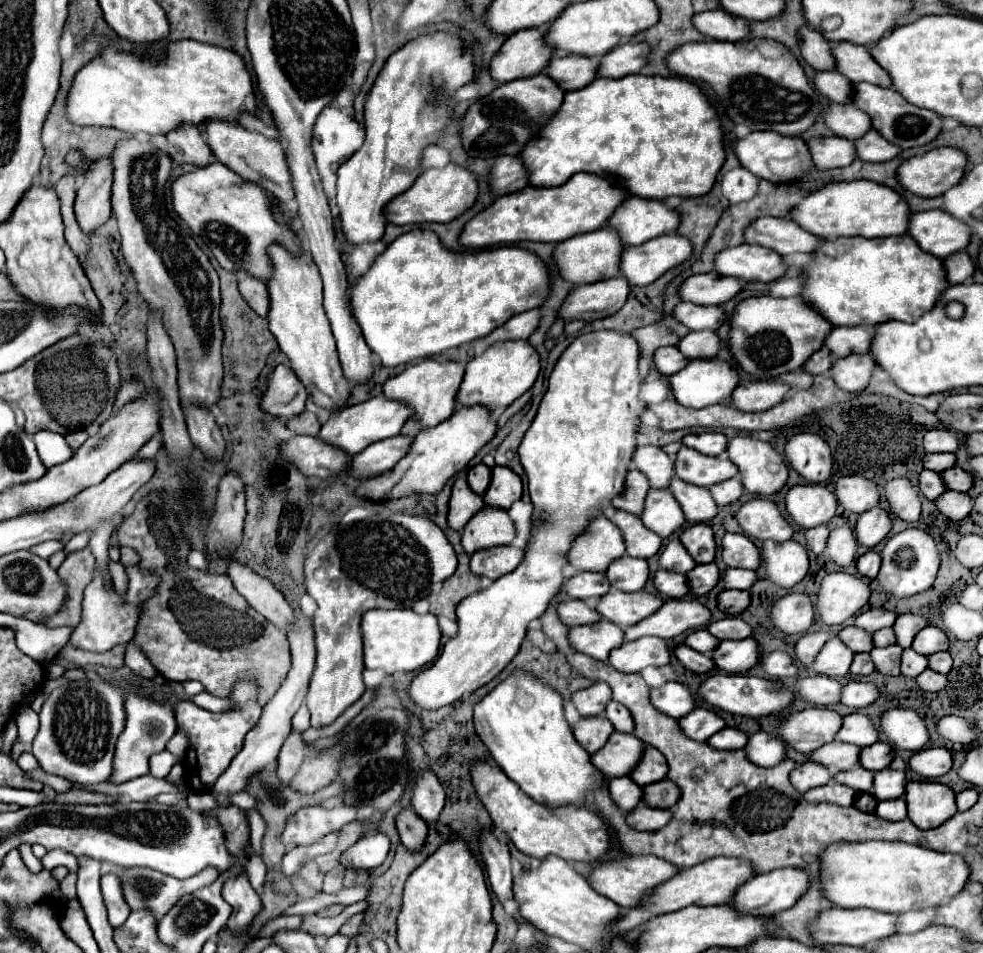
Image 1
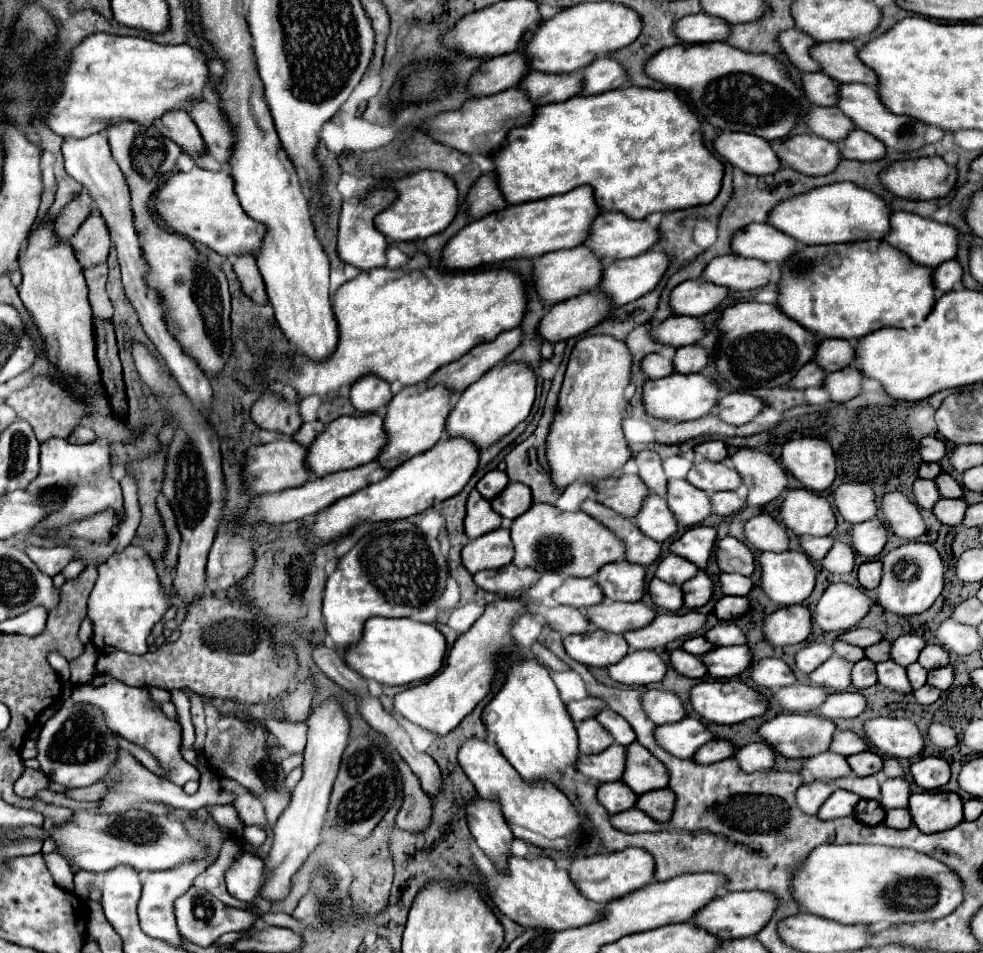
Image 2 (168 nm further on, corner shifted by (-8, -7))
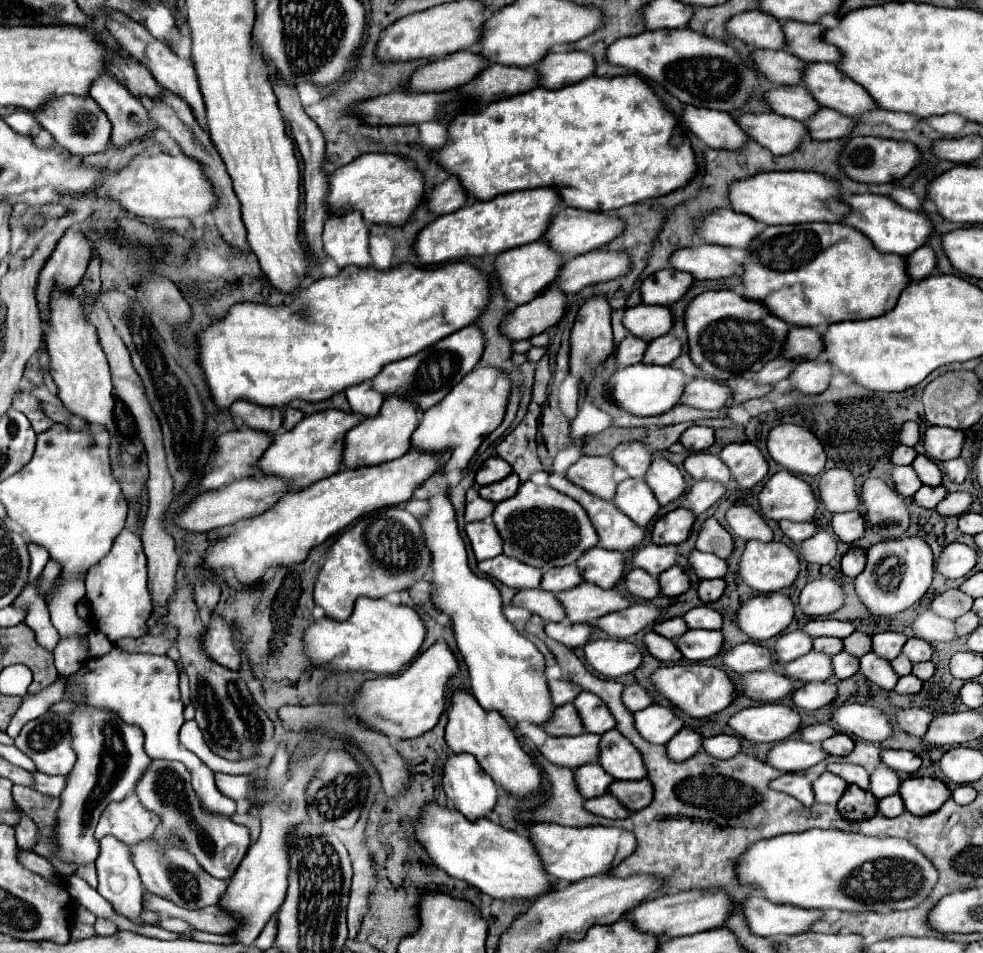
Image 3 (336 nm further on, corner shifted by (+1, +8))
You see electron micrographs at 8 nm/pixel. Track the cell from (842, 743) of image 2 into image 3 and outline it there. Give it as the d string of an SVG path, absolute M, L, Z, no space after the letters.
M819 723L819 725L807 725L801 729L801 739L807 743L823 743L827 737L833 737L837 731L831 725Z

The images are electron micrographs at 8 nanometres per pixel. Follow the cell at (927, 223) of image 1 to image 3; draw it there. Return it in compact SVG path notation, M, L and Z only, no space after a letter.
M865 193L865 195L843 195L843 199L849 203L851 213L845 219L841 219L841 223L861 229L861 233L865 233L873 241L873 245L877 245L877 249L881 249L883 253L901 253L903 257L909 257L915 249L923 247L933 233L933 223L929 215L921 211L909 211L899 203L895 203L891 197Z

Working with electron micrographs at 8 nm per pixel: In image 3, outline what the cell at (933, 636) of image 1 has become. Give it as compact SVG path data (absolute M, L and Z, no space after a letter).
M911 637L907 639L905 647L903 647L903 653L913 661L913 663L919 663L919 661L929 661L931 655L933 655L933 647L923 641L923 639L917 639L917 637Z

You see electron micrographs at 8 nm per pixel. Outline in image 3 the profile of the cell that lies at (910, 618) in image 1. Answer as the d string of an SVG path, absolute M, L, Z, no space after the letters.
M883 631L883 633L877 633L877 635L873 637L873 651L875 651L877 655L893 661L893 659L901 653L905 641L907 641L905 633Z

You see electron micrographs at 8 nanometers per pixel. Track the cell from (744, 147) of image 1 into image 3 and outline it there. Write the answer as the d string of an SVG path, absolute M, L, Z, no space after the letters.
M687 105L683 111L683 121L705 145L713 149L739 151L741 145L751 141L751 137L743 133L741 125L729 113L693 109L693 105Z

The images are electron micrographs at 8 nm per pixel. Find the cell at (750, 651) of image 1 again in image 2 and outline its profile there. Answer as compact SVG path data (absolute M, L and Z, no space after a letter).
M718 646L710 650L710 654L702 654L700 658L708 670L708 676L722 680L742 674L752 662L748 646Z

